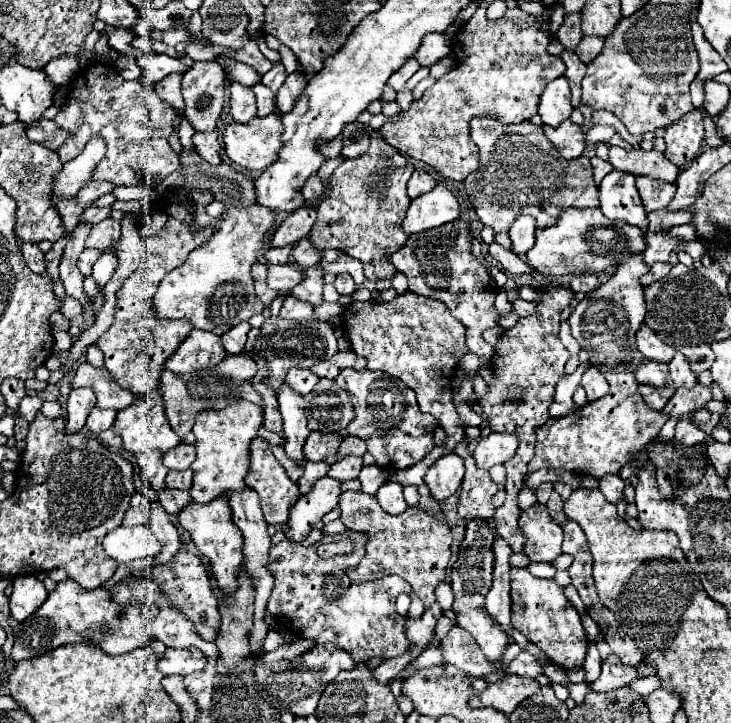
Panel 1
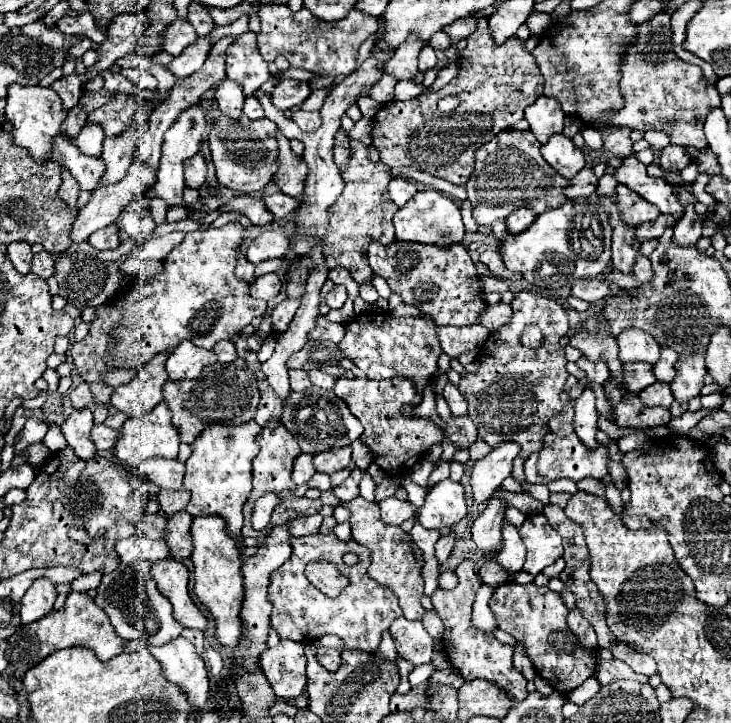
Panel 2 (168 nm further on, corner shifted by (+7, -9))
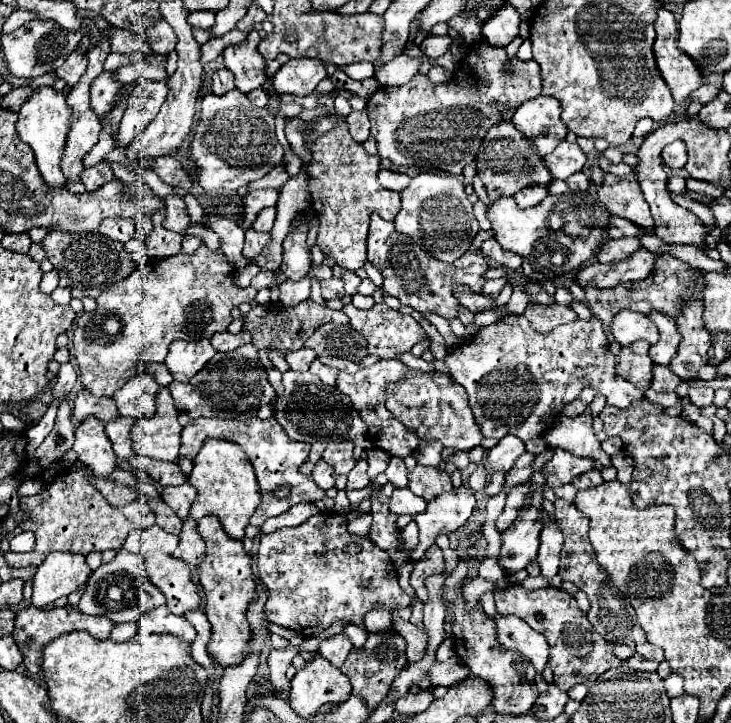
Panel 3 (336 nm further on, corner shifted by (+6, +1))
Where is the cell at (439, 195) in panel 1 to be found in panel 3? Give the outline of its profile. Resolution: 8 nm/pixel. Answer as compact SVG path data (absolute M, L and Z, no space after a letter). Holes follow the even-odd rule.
M420 173L408 183L408 187L400 191L400 197L402 211L394 221L398 233L412 237L422 249L444 263L456 261L464 251L470 249L472 239L480 231L480 227L472 213L472 203L466 199L462 181L456 181L456 177L452 175Z

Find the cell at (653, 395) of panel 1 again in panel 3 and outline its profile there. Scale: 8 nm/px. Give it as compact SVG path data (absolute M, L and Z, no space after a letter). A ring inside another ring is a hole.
M654 365L654 377L652 377L652 389L654 391L674 391L680 383L680 377L670 371L670 367Z

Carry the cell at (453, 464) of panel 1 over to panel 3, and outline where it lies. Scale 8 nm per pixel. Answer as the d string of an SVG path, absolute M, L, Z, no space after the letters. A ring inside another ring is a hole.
M460 487L458 491L442 493L442 497L428 503L426 513L414 517L420 529L420 545L412 551L412 559L418 561L430 545L434 545L438 535L450 535L458 531L474 509L474 493L470 487Z

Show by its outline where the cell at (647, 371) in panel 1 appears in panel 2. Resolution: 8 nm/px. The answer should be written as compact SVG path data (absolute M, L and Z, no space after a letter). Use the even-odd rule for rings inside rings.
M625 363L623 365L623 381L631 393L639 393L645 387L653 385L653 367L649 363Z

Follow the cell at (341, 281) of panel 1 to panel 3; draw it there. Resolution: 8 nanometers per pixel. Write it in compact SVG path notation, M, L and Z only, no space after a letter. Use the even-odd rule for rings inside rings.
M326 279L320 283L322 285L322 297L324 299L340 299L344 297L344 285L342 285L342 279Z

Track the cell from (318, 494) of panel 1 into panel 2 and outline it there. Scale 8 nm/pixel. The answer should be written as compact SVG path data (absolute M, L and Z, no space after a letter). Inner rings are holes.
M289 519L281 525L275 525L269 531L269 535L263 539L261 549L257 551L257 555L249 557L243 563L243 569L241 569L243 571L243 581L245 581L245 601L243 601L241 617L243 617L245 625L249 627L249 639L251 639L251 647L245 653L245 663L243 663L245 669L255 669L259 665L261 651L267 649L267 629L269 629L269 611L271 611L271 603L267 601L267 585L269 585L269 575L293 555L293 547L289 543L289 539L291 539L291 533L289 533L291 521L293 519Z

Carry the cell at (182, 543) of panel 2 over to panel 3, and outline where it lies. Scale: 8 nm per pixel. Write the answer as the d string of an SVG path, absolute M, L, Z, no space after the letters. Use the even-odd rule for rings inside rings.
M190 517L190 521L184 521L184 529L180 533L180 545L174 551L174 557L182 559L190 567L198 567L202 559L206 557L206 547L202 537L196 533L196 523Z

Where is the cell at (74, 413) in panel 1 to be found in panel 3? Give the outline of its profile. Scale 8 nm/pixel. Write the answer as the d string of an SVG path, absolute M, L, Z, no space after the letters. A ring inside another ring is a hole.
M94 417L76 429L74 451L96 477L110 477L118 467L118 457L104 433L104 425L100 421L94 421Z

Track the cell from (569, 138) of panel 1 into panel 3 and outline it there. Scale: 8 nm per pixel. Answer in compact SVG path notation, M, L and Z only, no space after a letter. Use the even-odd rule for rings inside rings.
M562 141L562 145L558 145L558 149L554 149L554 153L546 155L544 161L554 179L566 179L584 169L586 155L582 153L582 149L576 143Z

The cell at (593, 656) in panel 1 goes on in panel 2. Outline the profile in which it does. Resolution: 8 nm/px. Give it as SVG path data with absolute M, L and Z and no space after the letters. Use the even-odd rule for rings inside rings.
M591 677L589 681L581 683L577 689L573 689L571 693L567 693L567 699L573 701L575 705L583 705L587 699L591 699L599 691L599 687L601 687L599 681L595 677Z

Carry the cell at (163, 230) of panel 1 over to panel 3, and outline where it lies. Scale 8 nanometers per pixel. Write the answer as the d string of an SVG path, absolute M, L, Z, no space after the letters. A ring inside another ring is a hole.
M136 375L120 391L112 395L112 399L118 405L120 417L128 419L142 419L152 417L156 413L156 393L160 391L160 385L154 381L152 375Z

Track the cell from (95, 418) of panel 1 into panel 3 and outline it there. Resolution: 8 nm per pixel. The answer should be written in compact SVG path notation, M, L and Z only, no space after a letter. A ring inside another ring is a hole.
M118 417L116 421L110 421L110 425L106 425L106 435L112 441L112 449L116 451L120 459L130 459L136 453L132 425L134 421L124 419L124 417Z

